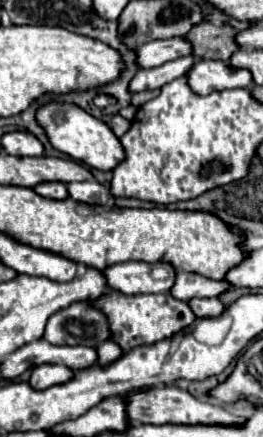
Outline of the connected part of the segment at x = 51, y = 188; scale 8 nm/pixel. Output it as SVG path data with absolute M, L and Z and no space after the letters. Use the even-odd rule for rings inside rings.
M38 183L34 191L46 199L56 199L56 201L62 201L68 197L68 189L64 183Z

